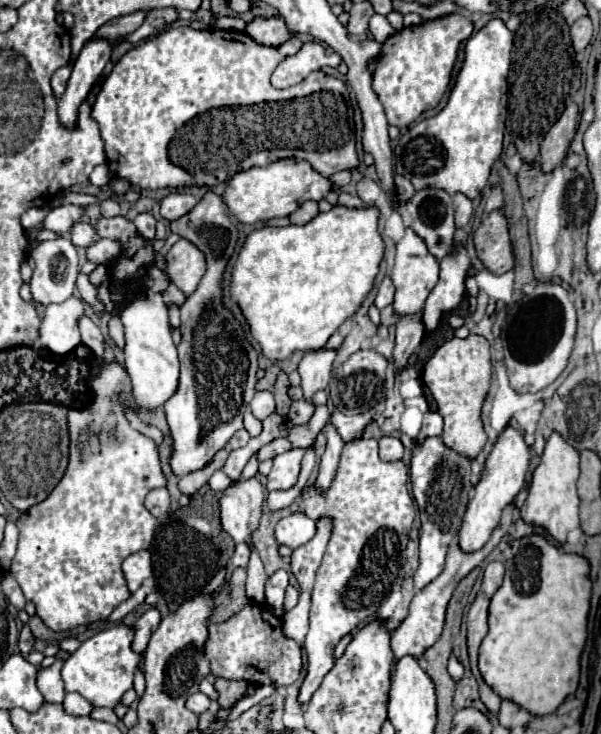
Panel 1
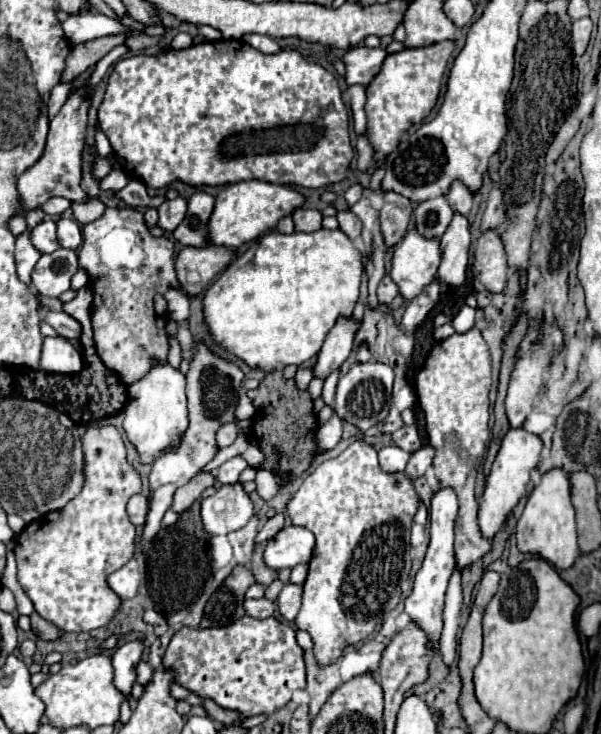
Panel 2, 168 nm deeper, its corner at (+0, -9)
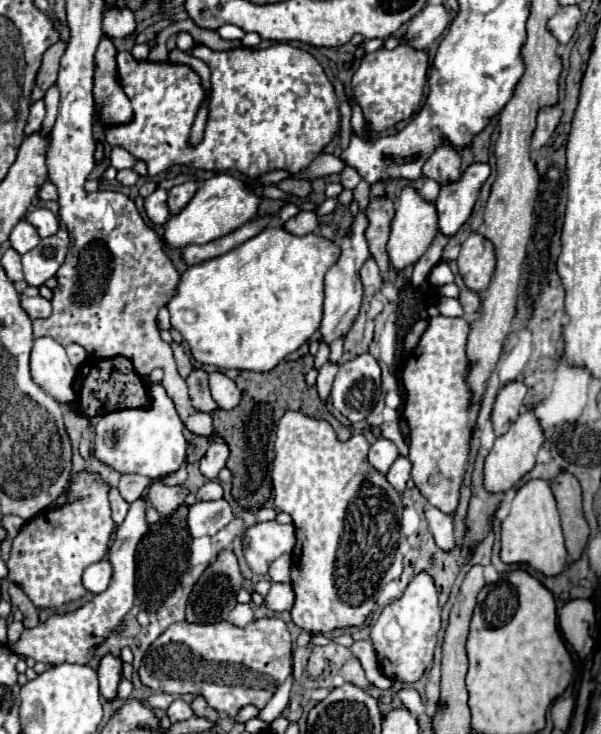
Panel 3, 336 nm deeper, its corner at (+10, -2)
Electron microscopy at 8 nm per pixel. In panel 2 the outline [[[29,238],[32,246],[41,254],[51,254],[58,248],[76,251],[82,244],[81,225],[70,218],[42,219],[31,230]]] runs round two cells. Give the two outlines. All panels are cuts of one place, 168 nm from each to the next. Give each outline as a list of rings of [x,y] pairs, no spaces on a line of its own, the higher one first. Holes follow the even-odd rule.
[[[56,218],[57,239],[61,248],[77,250],[82,244],[81,225],[76,219]]]
[[[56,218],[40,221],[30,232],[32,246],[41,254],[51,254],[54,250],[61,248],[57,239]]]

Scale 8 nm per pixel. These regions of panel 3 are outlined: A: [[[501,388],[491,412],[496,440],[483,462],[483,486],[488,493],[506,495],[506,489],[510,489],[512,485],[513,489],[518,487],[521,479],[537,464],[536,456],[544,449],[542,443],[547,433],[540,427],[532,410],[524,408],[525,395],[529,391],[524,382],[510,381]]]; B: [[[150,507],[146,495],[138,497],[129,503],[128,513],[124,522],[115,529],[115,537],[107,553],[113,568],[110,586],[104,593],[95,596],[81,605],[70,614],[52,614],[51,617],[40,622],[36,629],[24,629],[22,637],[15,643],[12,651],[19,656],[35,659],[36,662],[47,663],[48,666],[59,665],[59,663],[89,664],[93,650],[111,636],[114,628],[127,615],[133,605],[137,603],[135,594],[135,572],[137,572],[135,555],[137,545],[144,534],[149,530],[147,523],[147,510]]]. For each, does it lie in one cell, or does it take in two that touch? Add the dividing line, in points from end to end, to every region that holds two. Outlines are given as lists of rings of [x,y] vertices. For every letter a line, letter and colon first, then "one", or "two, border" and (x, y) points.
A: two, border (524, 408), (509, 427), (496, 437)
B: one

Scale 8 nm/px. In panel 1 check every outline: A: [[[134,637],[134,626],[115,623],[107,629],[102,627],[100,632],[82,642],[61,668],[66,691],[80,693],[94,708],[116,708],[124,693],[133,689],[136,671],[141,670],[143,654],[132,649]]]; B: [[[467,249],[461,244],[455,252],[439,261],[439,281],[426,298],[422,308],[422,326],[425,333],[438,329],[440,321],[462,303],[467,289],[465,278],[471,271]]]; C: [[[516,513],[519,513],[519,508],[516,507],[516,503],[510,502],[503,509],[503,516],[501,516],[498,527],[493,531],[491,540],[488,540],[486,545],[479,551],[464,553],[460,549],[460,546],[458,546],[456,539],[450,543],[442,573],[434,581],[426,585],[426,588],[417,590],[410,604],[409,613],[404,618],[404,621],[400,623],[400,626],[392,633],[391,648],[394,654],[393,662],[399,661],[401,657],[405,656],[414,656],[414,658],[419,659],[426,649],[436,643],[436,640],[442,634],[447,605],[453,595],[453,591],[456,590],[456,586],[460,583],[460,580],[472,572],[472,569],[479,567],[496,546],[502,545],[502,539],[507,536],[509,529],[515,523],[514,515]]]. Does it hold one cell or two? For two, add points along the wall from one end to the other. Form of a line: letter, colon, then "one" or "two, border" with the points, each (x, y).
A: one
B: one
C: one

